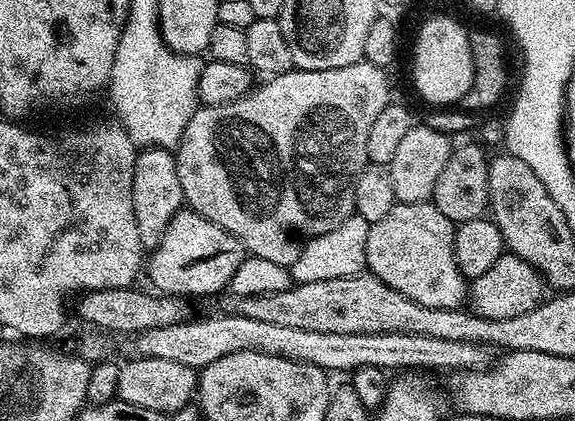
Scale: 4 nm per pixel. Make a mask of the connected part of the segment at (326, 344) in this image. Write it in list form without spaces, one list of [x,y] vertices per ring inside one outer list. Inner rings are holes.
[[[222,312],[216,318],[192,317],[185,322],[171,324],[169,328],[149,328],[140,334],[130,335],[128,355],[137,358],[174,360],[202,368],[229,356],[233,352],[261,352],[271,356],[281,356],[298,362],[309,362],[322,370],[347,370],[354,372],[363,366],[376,366],[384,372],[423,372],[447,369],[447,372],[461,370],[486,370],[489,365],[488,347],[478,342],[461,340],[441,340],[437,336],[420,334],[398,334],[397,332],[377,332],[376,334],[342,334],[341,332],[309,332],[305,328],[285,328],[281,324],[269,324],[265,320],[249,320],[230,312]]]

